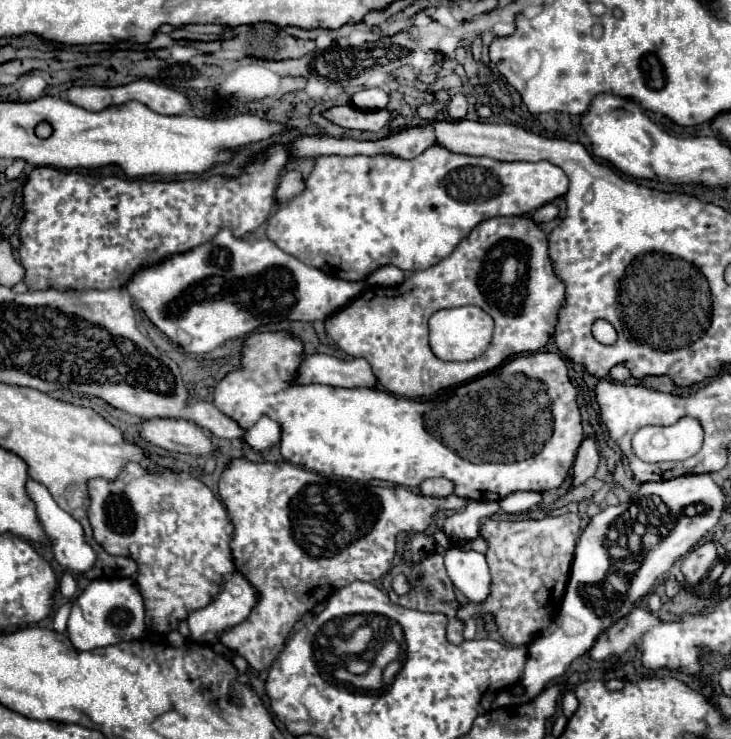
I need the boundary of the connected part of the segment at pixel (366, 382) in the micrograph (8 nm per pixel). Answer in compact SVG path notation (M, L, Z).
M305 355L299 369L299 383L321 383L347 389L373 389L377 385L377 379L365 359L343 361L331 355Z

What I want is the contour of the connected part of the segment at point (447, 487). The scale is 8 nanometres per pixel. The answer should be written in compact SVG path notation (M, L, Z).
M427 479L421 483L421 493L427 497L449 497L455 491L455 483L451 483L449 479Z

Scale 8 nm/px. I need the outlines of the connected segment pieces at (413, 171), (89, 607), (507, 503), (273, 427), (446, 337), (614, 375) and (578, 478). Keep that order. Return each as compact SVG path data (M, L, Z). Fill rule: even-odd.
M431 147L411 161L389 155L319 157L307 177L305 191L269 217L267 237L299 261L347 281L359 281L383 265L395 265L401 271L421 271L451 255L457 243L481 221L501 215L533 213L541 205L563 197L567 185L565 171L549 161L503 163L487 157L449 153L443 147Z
M93 579L73 603L67 621L67 635L79 651L141 639L145 635L143 615L143 597L133 579Z
M515 491L515 495L507 495L507 499L499 499L499 505L505 513L525 513L533 505L543 501L541 493L535 491Z
M261 417L251 429L245 431L245 435L241 439L253 451L265 451L265 449L273 447L275 443L279 443L279 435L281 435L279 425L275 421L271 421L269 417Z
M475 305L441 309L433 313L429 319L429 343L433 353L443 361L471 361L481 357L491 343L491 333L493 333L493 319Z
M625 363L615 365L615 367L611 369L611 373L609 373L609 379L611 379L611 381L615 381L615 383L623 383L623 381L627 381L629 377L631 377L631 373L627 371Z
M587 435L577 451L575 463L573 463L573 485L581 485L585 483L589 477L595 475L599 465L599 449L595 443L593 435Z

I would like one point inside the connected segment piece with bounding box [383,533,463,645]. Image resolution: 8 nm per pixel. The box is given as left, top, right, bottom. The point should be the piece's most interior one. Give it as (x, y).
(422, 559)

